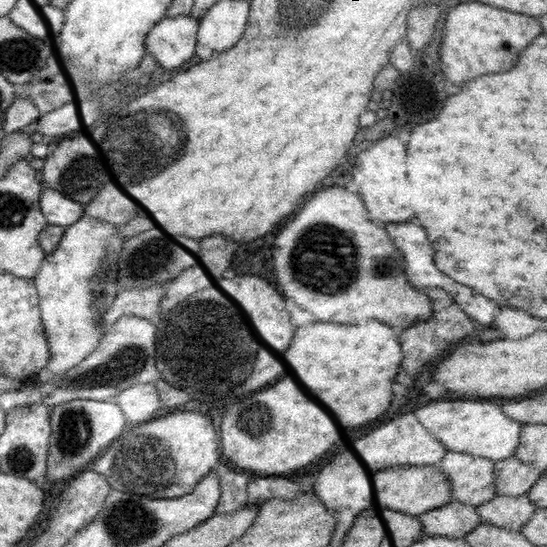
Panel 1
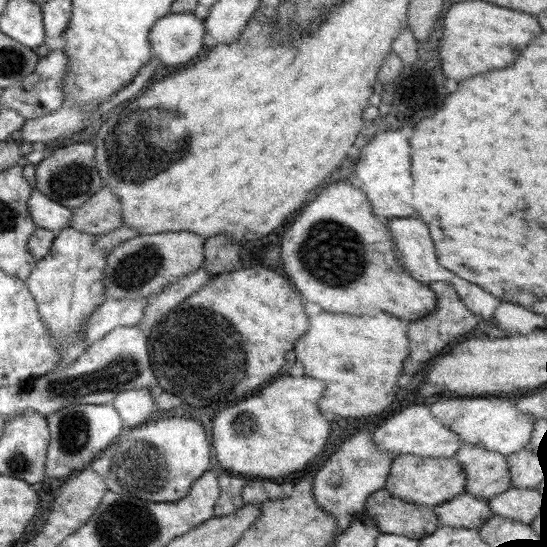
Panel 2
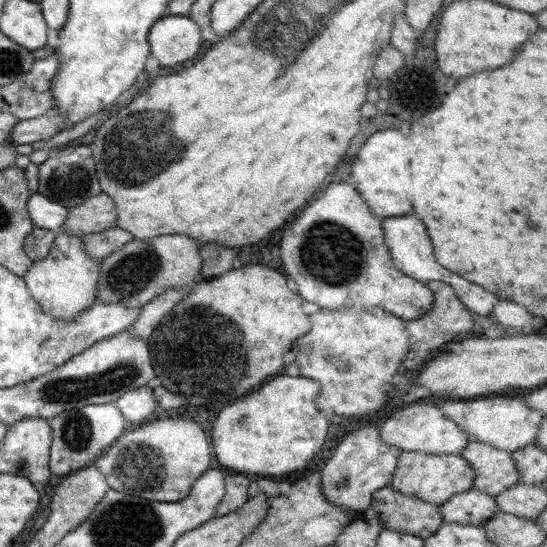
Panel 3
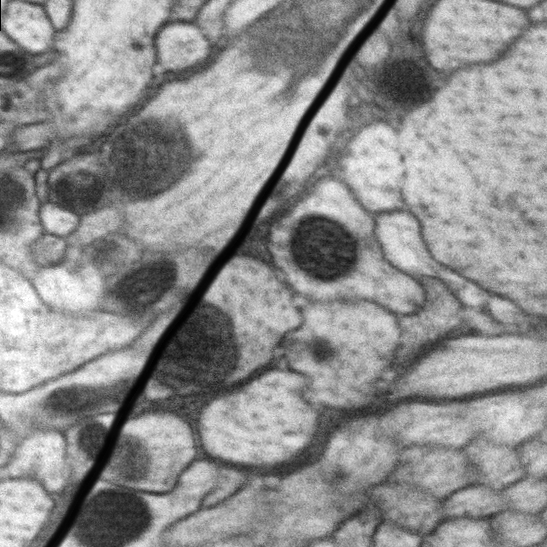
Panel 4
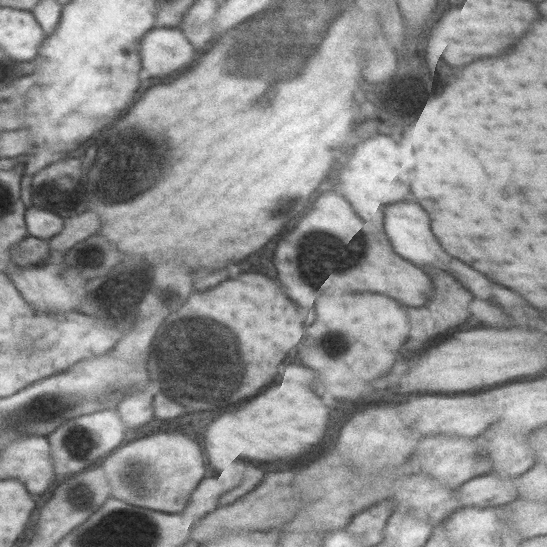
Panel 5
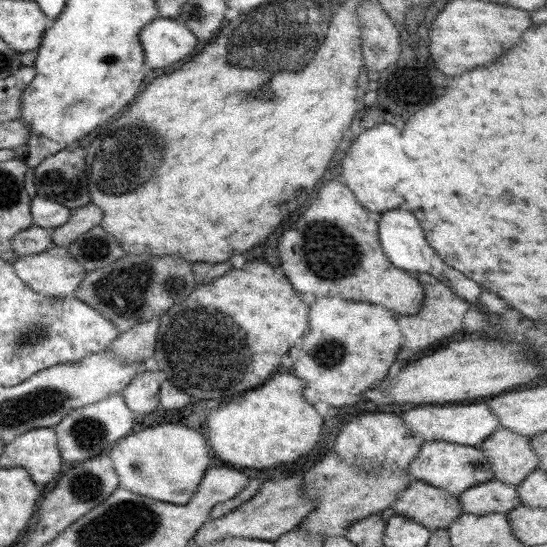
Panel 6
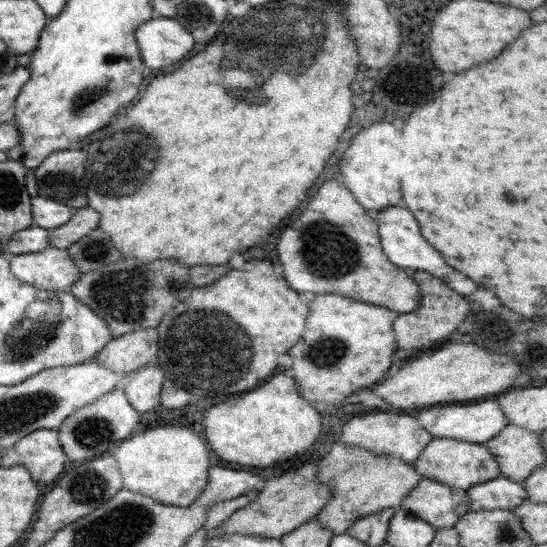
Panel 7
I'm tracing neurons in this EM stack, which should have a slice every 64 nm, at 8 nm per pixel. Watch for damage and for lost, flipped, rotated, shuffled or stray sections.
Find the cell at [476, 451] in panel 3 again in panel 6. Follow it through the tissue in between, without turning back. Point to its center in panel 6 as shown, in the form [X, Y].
[509, 456]

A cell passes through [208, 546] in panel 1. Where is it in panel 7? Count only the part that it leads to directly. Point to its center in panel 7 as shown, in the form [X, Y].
[283, 503]

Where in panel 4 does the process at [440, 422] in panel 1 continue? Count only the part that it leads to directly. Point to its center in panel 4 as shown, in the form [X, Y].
[509, 419]

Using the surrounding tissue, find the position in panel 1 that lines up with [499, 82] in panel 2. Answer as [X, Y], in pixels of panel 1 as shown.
[497, 84]

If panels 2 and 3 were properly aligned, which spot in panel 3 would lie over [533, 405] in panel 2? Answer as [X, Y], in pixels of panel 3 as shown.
[533, 405]

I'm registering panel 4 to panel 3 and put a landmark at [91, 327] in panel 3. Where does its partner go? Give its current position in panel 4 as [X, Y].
[103, 334]

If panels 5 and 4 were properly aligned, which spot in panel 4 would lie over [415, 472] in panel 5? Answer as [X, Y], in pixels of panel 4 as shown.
[406, 479]

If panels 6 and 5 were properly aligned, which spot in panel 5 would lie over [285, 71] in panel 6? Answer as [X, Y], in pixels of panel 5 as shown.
[280, 81]

